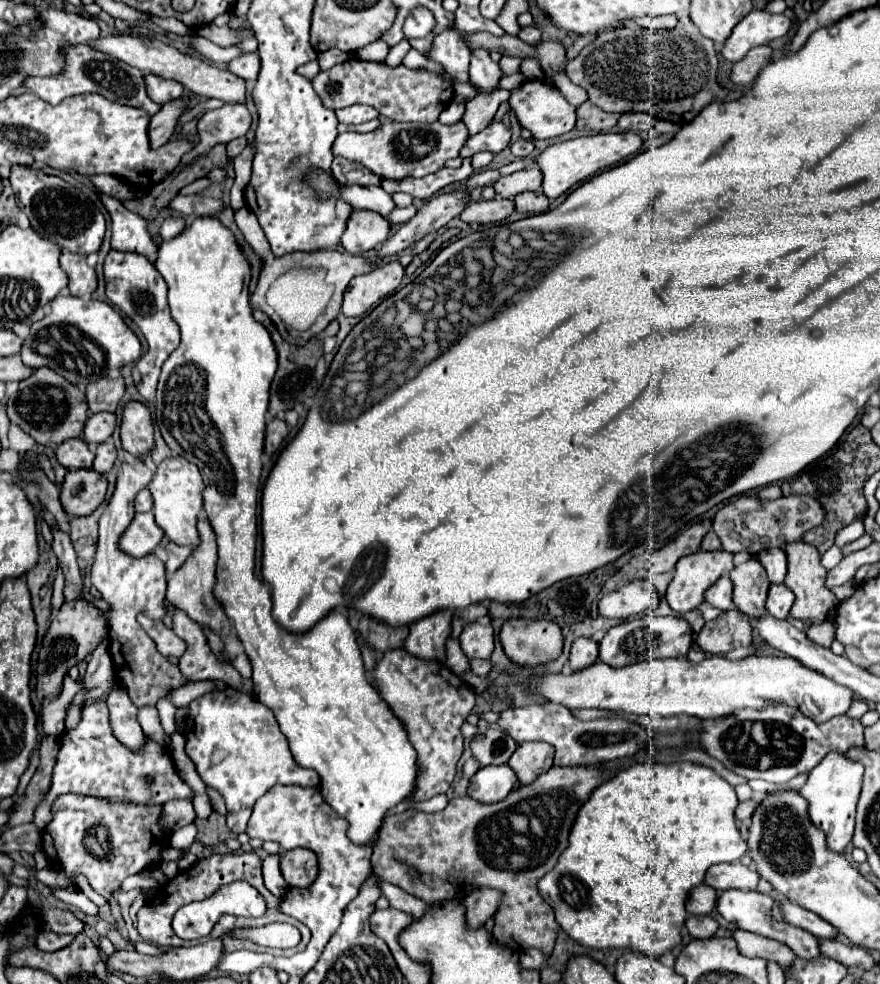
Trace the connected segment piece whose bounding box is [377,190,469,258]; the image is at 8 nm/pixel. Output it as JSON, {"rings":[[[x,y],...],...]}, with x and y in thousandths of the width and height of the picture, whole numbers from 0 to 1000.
{"rings":[[[531,193],[508,195],[508,197],[499,197],[499,199],[490,201],[474,215],[474,220],[469,224],[465,224],[449,238],[442,240],[442,244],[433,250],[428,262],[453,258],[453,256],[463,254],[467,248],[476,246],[478,242],[483,242],[490,236],[497,236],[510,224],[522,220],[531,207],[533,207],[533,195]]]}

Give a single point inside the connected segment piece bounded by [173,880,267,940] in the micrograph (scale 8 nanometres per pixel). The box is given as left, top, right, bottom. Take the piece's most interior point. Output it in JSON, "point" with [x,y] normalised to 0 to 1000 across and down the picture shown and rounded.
{"point":[220,936]}

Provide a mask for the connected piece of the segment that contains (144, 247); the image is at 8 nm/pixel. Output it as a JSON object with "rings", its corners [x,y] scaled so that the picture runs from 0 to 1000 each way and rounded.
{"rings":[[[115,199],[117,207],[126,217],[126,252],[135,256],[153,256],[165,260],[169,266],[176,268],[178,264],[178,250],[172,244],[167,228],[160,220],[147,215],[135,203]]]}

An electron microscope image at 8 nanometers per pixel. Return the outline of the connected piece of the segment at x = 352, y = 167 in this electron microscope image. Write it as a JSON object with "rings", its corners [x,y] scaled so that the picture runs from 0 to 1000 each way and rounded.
{"rings":[[[381,161],[378,163],[378,179],[392,189],[401,189],[401,187],[408,187],[408,189],[433,187],[431,179],[419,175],[415,169],[406,167],[406,165],[397,165],[392,161]]]}

